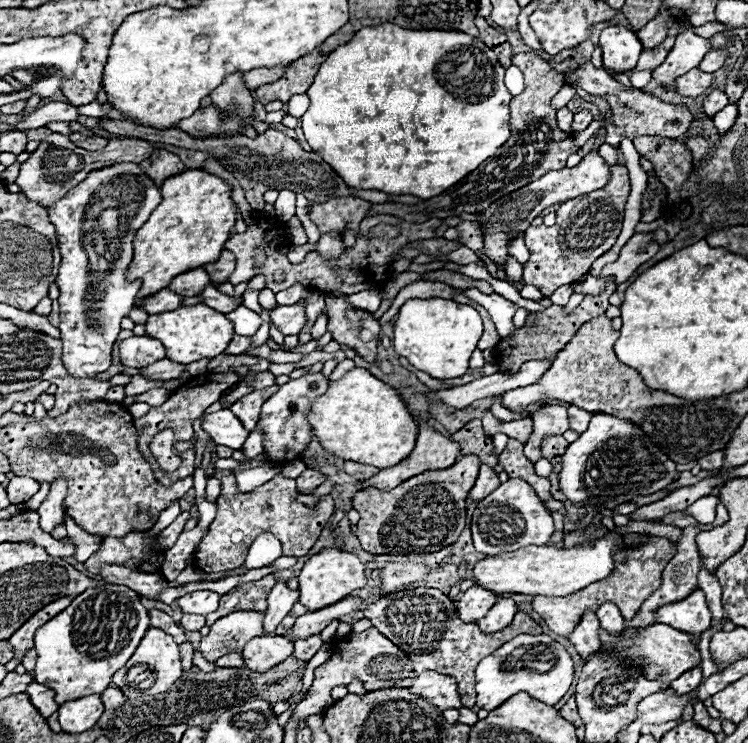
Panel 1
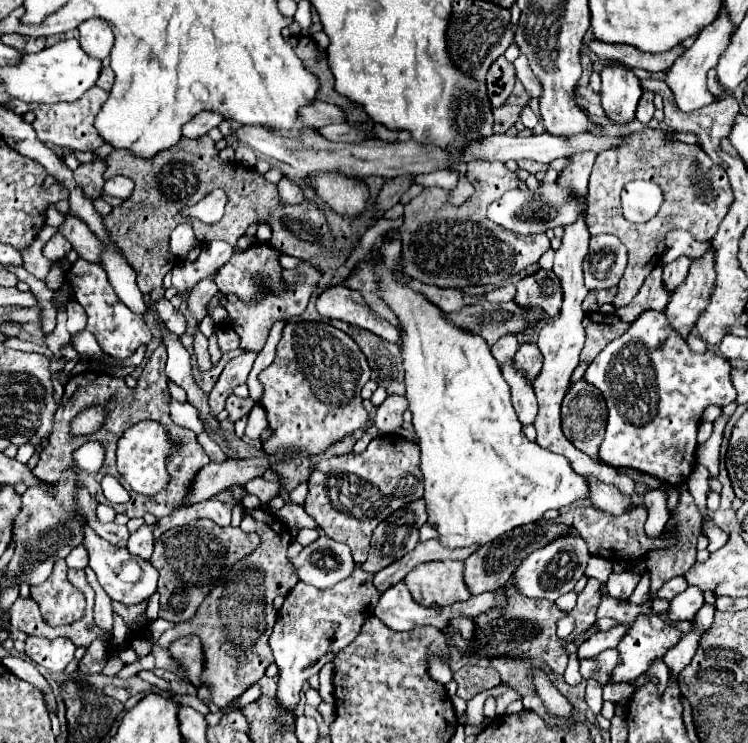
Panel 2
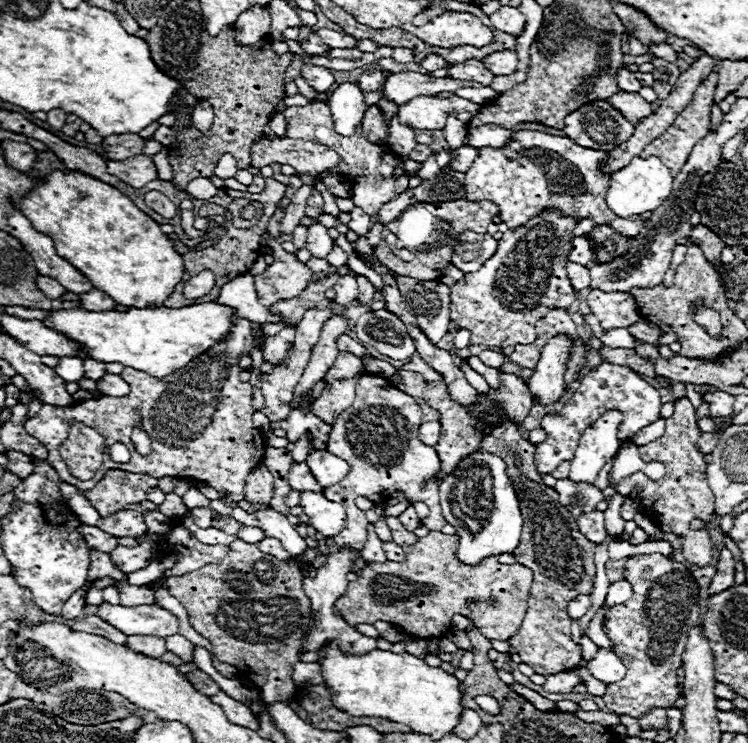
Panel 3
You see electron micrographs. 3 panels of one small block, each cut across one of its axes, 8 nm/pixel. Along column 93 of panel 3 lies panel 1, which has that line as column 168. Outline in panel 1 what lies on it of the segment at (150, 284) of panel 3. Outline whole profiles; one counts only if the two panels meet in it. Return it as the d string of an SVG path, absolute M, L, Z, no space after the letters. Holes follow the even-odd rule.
M202 168L184 170L180 176L170 176L160 188L162 202L140 226L132 268L128 268L130 280L142 280L136 306L144 300L144 296L166 288L172 276L178 276L188 268L200 268L214 262L224 250L224 244L238 220L238 204L232 200L232 186Z

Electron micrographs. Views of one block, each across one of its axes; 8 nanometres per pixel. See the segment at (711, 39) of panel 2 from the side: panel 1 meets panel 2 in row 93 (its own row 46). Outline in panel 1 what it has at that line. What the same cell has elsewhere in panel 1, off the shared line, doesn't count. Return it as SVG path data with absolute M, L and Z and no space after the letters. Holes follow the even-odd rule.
M678 20L678 24L682 32L676 36L672 52L668 52L666 60L652 72L658 84L672 84L676 76L696 68L710 50L710 40L696 36L694 26L688 20Z

